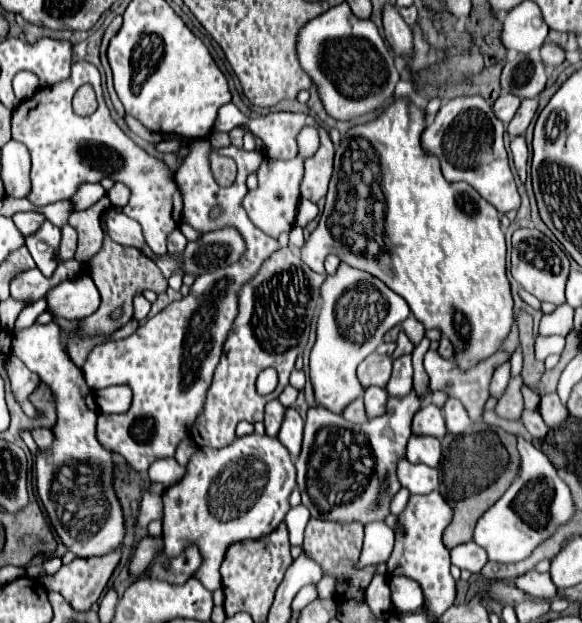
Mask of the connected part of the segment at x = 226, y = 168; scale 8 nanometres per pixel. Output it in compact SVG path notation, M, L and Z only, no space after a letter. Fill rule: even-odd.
M211 154L211 170L213 170L213 176L217 180L217 184L221 186L229 186L233 184L235 180L235 174L237 174L237 168L233 164L231 158L223 158L219 154Z

